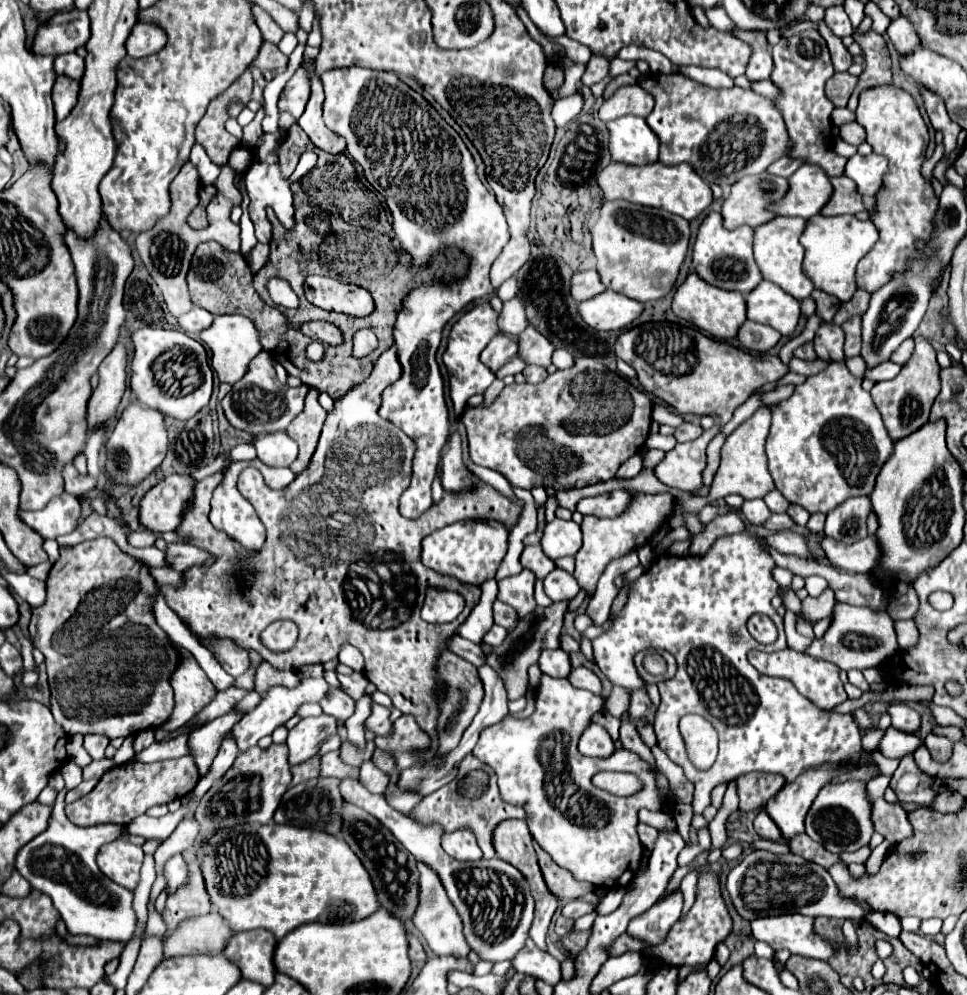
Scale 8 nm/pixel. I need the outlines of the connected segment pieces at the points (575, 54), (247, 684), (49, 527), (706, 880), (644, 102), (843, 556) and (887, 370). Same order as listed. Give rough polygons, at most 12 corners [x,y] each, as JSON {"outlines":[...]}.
{"outlines":[[[554,38],[566,49],[566,57],[574,63],[587,64],[592,53],[574,40]],[[254,670],[234,680],[234,686],[252,692]],[[70,494],[42,510],[18,510],[18,518],[42,538],[76,528],[80,502]],[[716,874],[698,880],[696,902],[654,958],[708,964],[732,928]],[[638,84],[620,88],[600,108],[602,122],[646,118],[654,96]],[[874,536],[846,546],[822,538],[824,556],[834,568],[870,572],[878,562]],[[882,362],[864,370],[864,378],[872,382],[890,380],[902,366]]]}

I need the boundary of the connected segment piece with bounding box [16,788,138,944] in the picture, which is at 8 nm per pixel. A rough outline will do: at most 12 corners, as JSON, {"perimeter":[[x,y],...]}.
{"perimeter":[[64,794],[18,854],[70,934],[128,944],[134,892],[106,878],[98,850],[120,824],[74,826]]}

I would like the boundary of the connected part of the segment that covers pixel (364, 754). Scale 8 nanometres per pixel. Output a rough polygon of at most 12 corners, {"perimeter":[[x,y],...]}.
{"perimeter":[[338,720],[342,737],[340,758],[344,764],[360,768],[362,762],[372,760],[374,740],[364,748],[356,748],[346,740],[345,722]]}

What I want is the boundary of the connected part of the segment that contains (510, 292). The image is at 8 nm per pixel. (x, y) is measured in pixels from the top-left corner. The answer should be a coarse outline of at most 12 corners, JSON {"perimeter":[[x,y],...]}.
{"perimeter":[[518,278],[508,280],[496,290],[496,294],[506,302],[506,298],[516,296]]}

